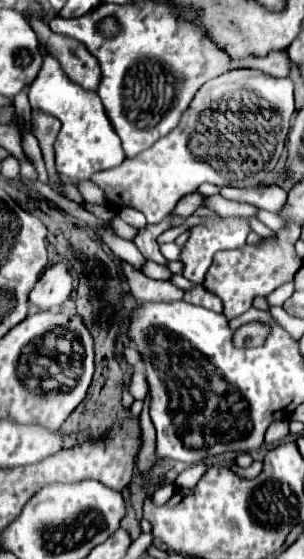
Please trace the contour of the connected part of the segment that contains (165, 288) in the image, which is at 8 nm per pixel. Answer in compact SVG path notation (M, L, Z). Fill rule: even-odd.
M121 260L121 268L123 268L123 274L129 282L131 294L139 302L171 302L171 300L183 298L183 290L179 290L171 282L147 278L143 272L139 272L137 268L133 268L131 264L127 264L123 260Z

